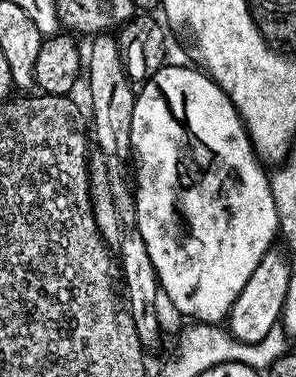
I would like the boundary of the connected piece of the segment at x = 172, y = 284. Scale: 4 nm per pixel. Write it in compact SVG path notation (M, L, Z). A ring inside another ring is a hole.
M164 65L153 77L148 78L139 86L136 102L134 103L134 119L130 127L130 139L132 140L131 156L134 158L134 196L136 198L136 230L146 243L149 251L150 262L153 264L159 288L164 289L170 300L185 318L193 322L220 323L227 318L232 309L234 299L246 287L246 279L254 275L254 267L262 263L262 255L273 248L277 240L280 220L278 211L274 207L274 195L269 174L264 174L265 166L261 164L248 139L248 132L244 129L244 122L240 120L232 101L216 85L215 81L207 73L196 67Z

